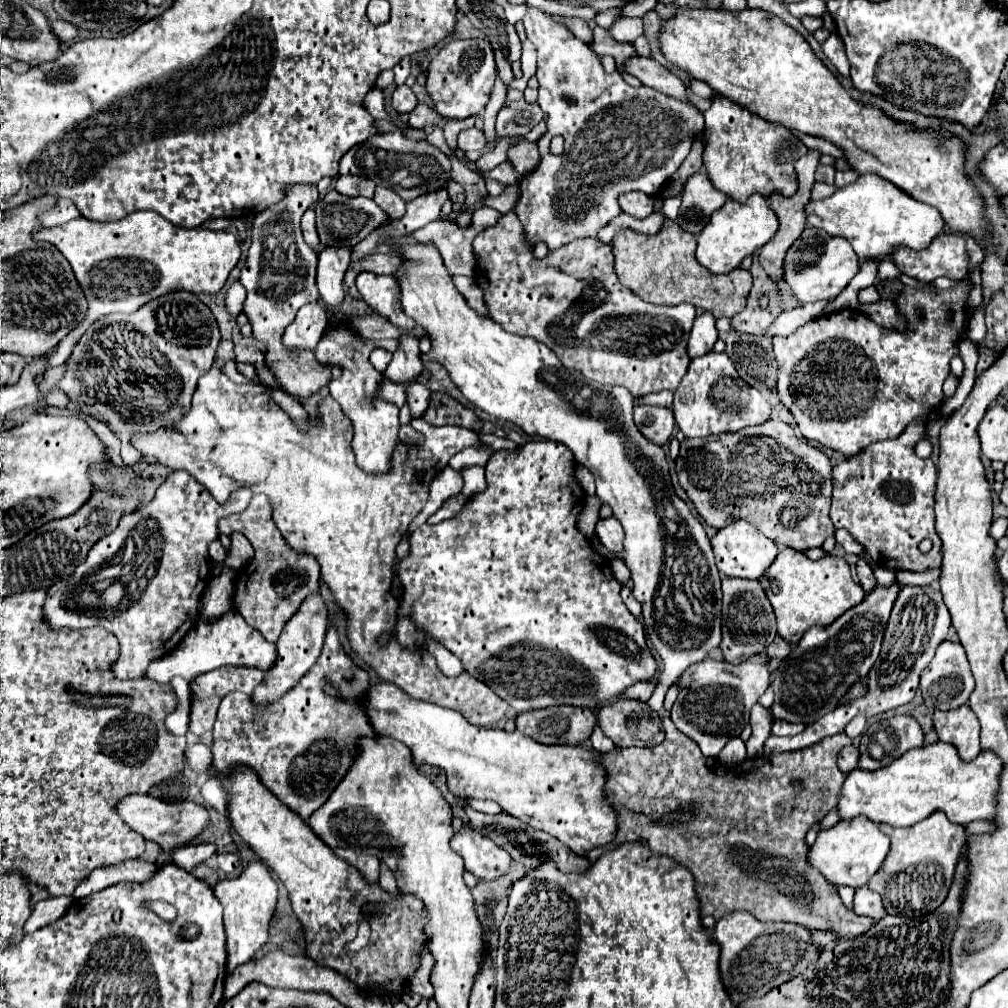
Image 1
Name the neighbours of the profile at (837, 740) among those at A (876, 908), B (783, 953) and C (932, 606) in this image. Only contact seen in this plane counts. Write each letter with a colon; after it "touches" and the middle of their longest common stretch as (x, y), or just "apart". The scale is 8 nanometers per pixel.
A: touches (863, 915)
B: touches (765, 921)
C: touches (802, 747)

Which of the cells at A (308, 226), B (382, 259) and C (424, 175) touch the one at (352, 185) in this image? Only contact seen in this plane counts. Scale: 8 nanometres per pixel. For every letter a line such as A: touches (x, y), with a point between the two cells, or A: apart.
A: apart
B: apart
C: touches (360, 175)

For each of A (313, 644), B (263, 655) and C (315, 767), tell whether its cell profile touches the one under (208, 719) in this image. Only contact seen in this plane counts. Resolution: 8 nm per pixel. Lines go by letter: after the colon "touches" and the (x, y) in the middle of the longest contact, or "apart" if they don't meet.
A: touches (260, 683)
B: touches (228, 664)
C: touches (221, 702)

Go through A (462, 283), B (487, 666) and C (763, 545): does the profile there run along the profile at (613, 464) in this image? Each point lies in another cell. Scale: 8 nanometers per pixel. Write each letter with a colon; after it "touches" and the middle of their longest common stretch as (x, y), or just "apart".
A: touches (465, 299)
B: touches (561, 443)
C: touches (714, 558)

